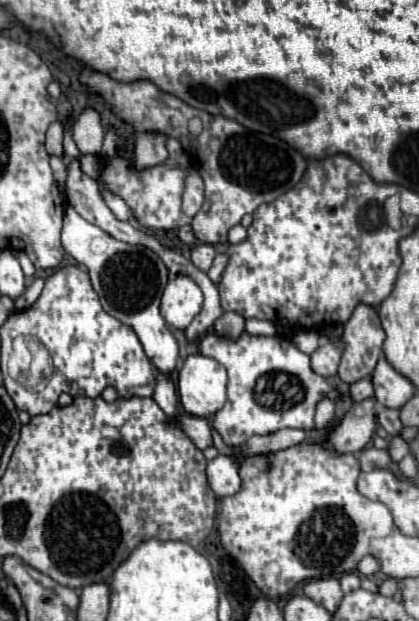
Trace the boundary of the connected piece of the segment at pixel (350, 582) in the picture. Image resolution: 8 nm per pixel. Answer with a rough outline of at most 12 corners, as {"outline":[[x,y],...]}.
{"outline":[[345,574],[341,578],[343,594],[359,588],[357,574]]}

